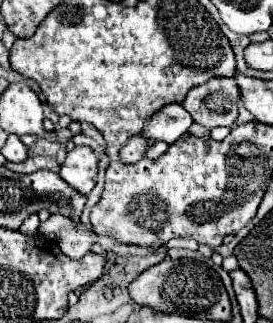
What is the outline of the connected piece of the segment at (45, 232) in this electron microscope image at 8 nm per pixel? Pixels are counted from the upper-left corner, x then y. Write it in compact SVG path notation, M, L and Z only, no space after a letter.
M51 214L47 222L39 224L39 234L47 238L59 238L61 252L73 260L83 258L97 242L97 236L89 232L81 222L77 224L73 218L57 214Z

